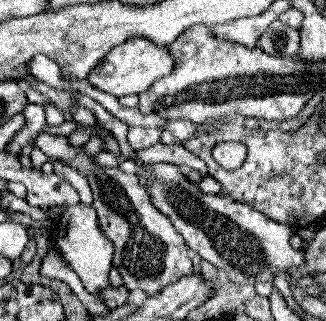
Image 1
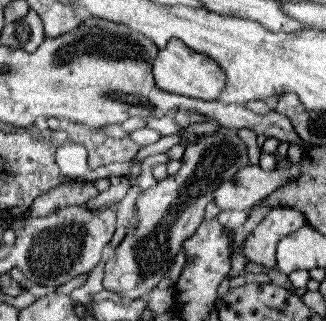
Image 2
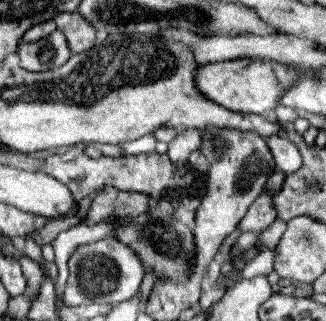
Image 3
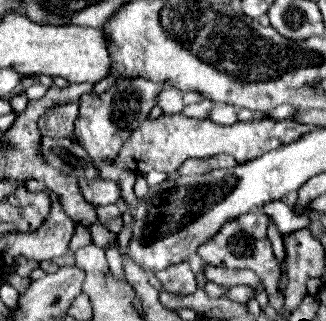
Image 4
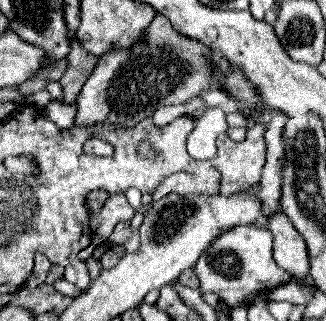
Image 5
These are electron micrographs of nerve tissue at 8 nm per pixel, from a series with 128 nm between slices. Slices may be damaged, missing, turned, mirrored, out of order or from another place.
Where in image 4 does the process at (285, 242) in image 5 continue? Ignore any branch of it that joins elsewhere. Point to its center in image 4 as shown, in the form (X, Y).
(305, 256)

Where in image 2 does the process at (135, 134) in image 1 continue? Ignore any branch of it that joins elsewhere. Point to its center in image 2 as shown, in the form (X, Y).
(143, 137)

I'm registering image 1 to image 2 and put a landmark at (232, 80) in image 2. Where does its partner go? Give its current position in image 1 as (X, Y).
(72, 76)

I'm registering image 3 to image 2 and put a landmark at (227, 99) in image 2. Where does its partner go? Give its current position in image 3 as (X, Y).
(259, 111)

